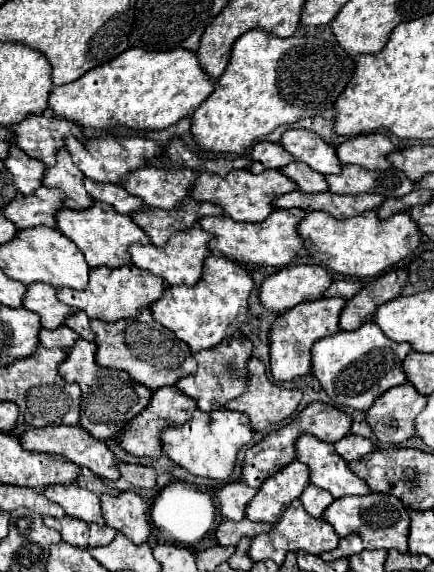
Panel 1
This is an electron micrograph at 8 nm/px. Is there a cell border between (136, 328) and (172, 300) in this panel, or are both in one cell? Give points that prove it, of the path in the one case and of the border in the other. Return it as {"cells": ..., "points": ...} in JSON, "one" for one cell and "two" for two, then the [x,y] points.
{"cells":"two","points":[[151,308],[155,321],[163,325],[163,327],[170,329],[181,341],[187,343],[194,353]]}

